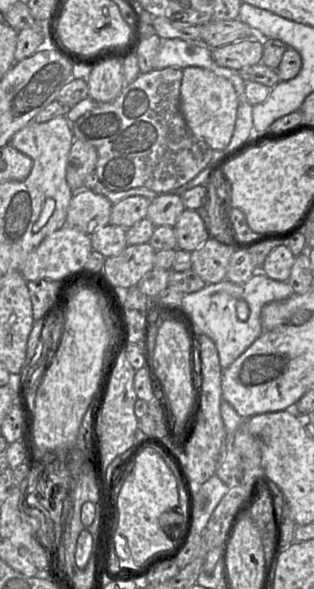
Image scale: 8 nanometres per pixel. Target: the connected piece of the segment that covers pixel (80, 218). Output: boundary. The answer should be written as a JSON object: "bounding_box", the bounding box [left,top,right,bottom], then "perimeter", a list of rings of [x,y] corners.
{"bounding_box":[66,189,112,235],"perimeter":[[[91,189],[74,193],[67,210],[66,225],[91,235],[98,228],[109,224],[112,203]]]}

